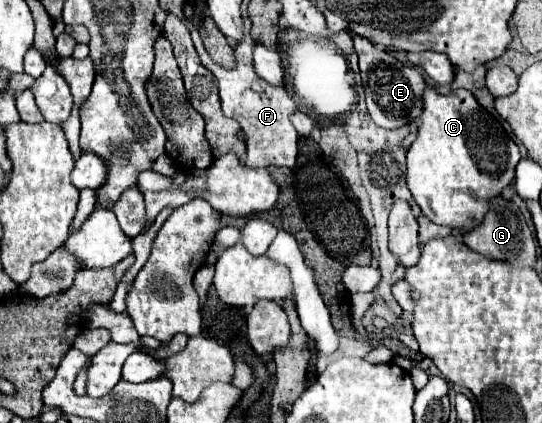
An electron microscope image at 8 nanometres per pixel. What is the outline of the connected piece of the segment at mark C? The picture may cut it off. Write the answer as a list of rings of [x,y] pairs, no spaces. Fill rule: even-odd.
[[[433,87],[423,91],[423,113],[419,117],[417,137],[407,151],[407,185],[421,211],[433,223],[449,225],[453,231],[471,229],[479,223],[483,219],[481,215],[489,209],[489,199],[513,183],[519,157],[519,147],[507,137],[501,123],[485,111],[467,89],[455,89],[447,95],[437,93]]]

